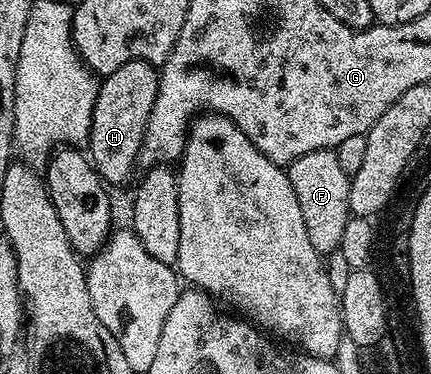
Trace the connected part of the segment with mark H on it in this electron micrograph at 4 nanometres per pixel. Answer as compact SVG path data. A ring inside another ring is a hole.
M132 60L100 81L95 110L91 114L87 155L106 185L127 183L133 167L138 167L147 118L151 114L151 106L155 106L159 88L158 75L154 65Z

